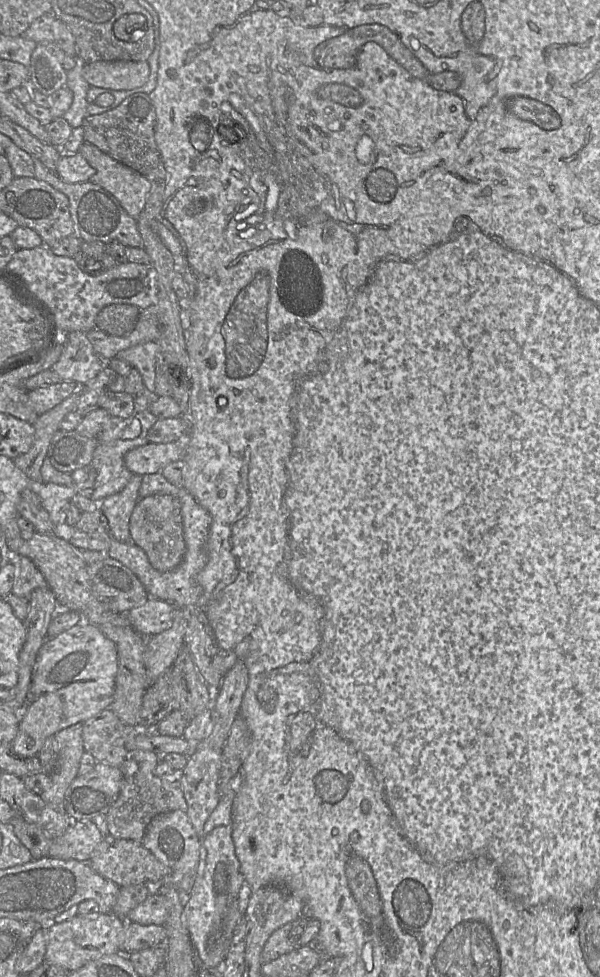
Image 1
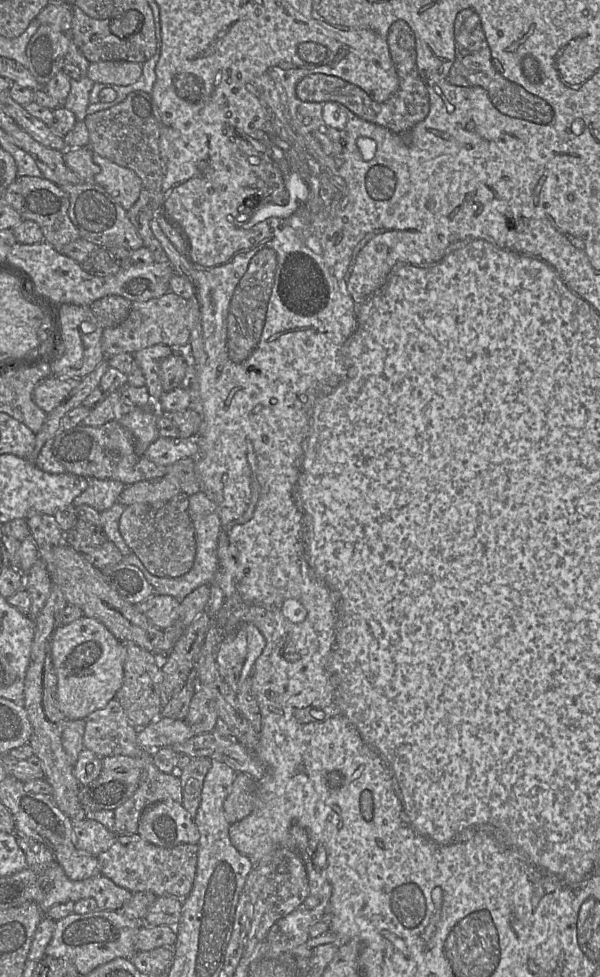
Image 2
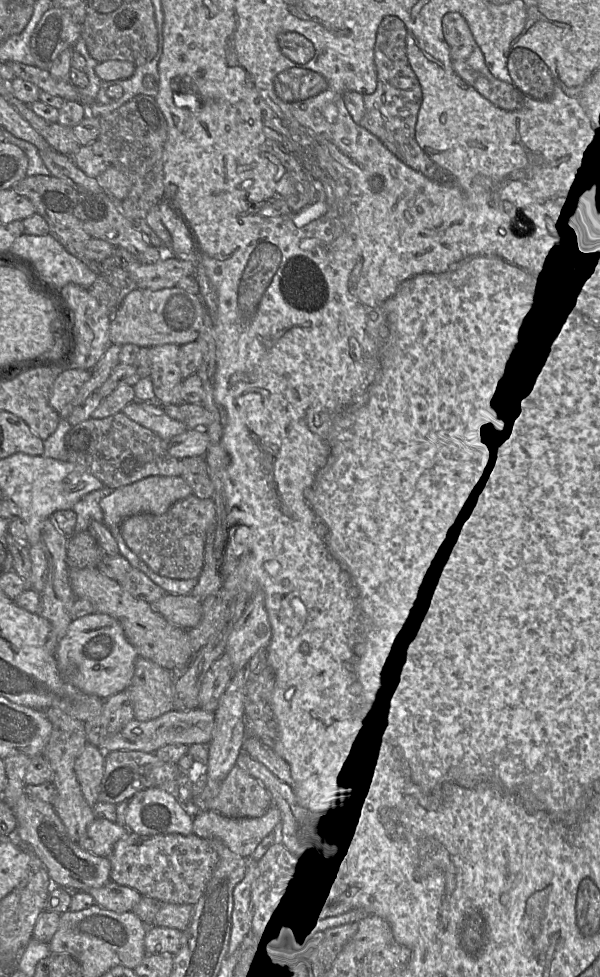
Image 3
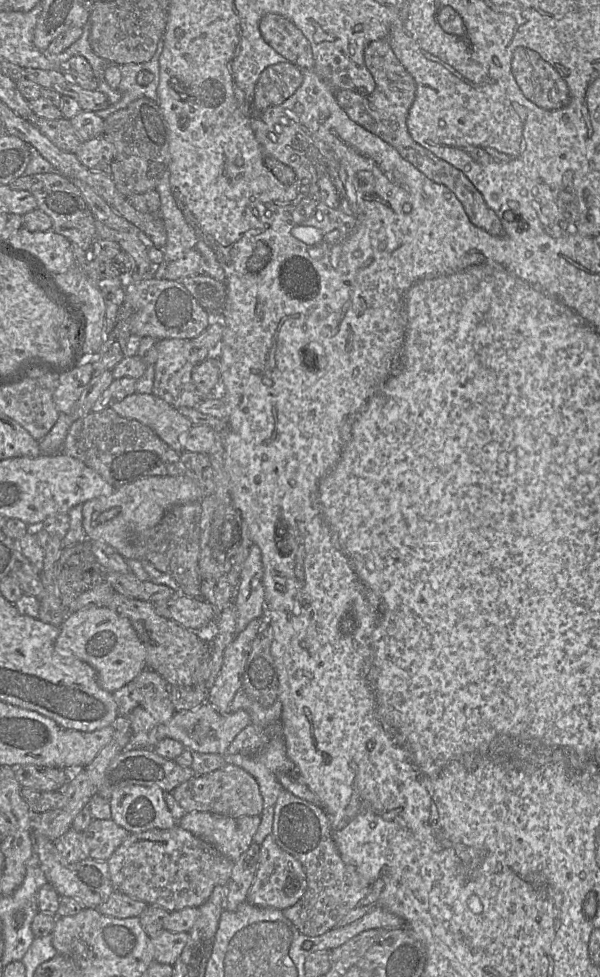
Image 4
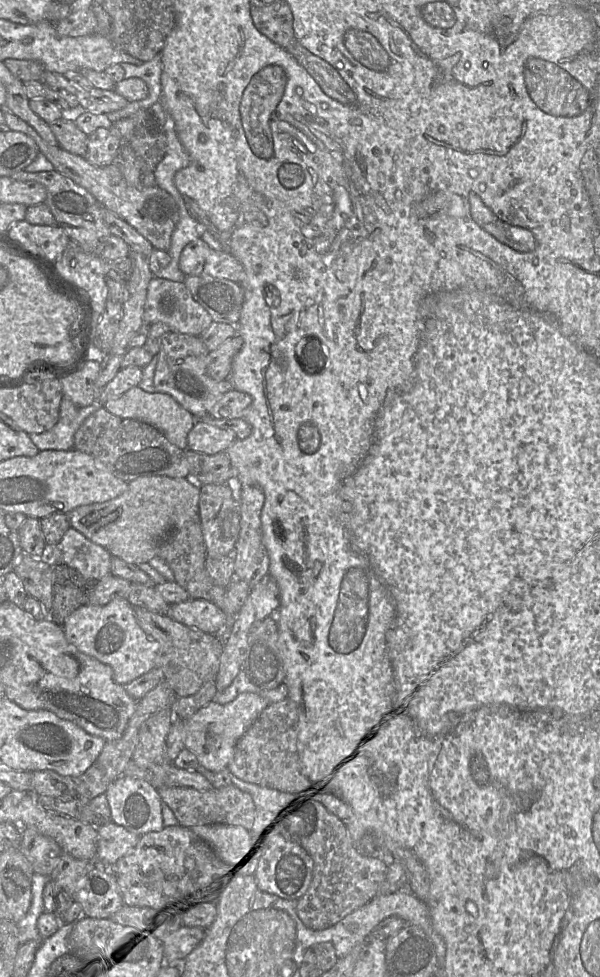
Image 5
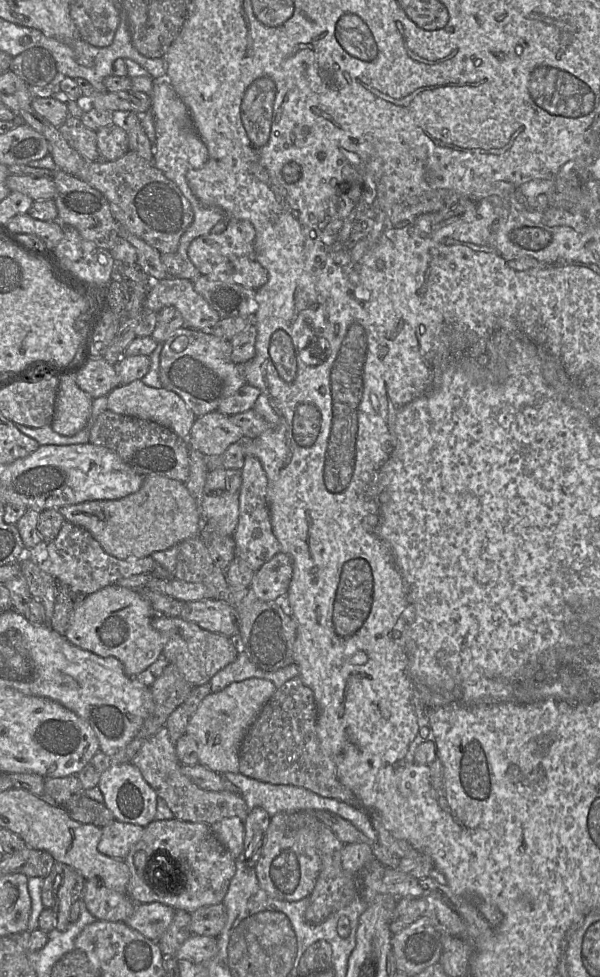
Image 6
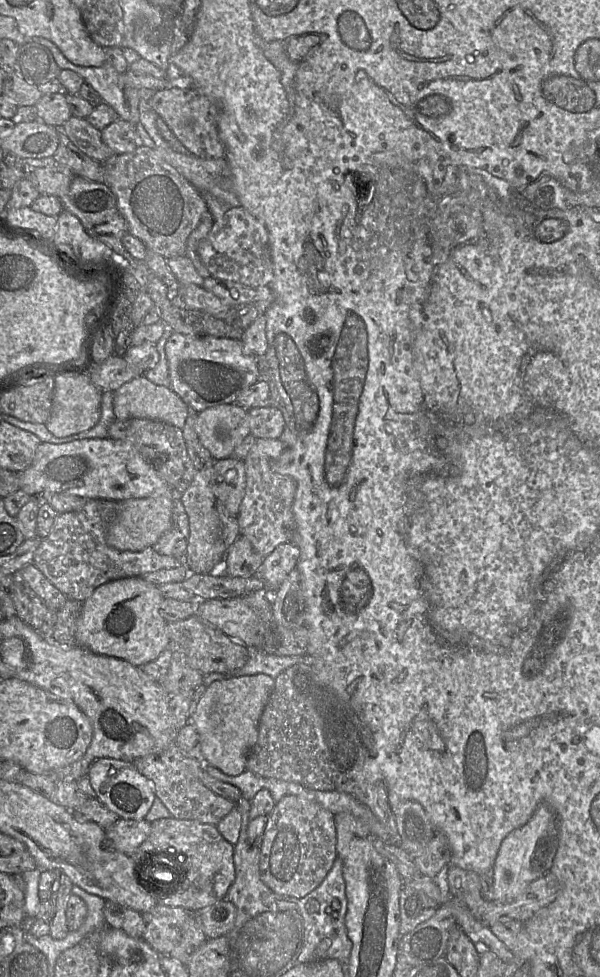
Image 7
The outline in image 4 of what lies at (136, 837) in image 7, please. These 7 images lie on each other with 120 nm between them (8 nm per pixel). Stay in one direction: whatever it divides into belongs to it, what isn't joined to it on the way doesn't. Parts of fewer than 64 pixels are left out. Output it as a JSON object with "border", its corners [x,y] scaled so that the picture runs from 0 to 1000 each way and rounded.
{"border":[[[157,838],[142,851],[150,878],[180,881],[190,871],[215,856],[215,852],[183,838]]]}

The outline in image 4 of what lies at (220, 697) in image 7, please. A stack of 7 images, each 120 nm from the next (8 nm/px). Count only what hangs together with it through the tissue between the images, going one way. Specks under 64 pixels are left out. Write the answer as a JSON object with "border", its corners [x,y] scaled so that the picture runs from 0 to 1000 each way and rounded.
{"border":[[[345,718],[322,727],[292,728],[280,739],[262,743],[247,750],[247,762],[250,766],[255,766],[270,756],[287,755],[322,770],[375,773],[397,750],[417,740],[418,736],[412,728],[367,730]]]}

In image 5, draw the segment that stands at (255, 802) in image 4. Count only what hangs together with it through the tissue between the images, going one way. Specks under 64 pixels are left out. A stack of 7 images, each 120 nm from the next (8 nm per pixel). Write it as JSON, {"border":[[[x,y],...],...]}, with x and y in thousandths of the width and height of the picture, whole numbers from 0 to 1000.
{"border":[[[392,803],[353,806],[343,810],[333,810],[315,805],[278,805],[262,808],[268,818],[280,821],[302,843],[320,843],[332,838],[370,837],[387,843],[422,849],[425,835],[422,816],[417,812]]]}

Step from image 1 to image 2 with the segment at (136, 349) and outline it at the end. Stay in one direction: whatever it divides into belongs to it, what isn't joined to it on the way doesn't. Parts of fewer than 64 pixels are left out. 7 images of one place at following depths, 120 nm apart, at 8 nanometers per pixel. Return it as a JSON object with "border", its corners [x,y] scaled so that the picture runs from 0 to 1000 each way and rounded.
{"border":[[[262,352],[237,358],[232,358],[225,361],[218,361],[223,364],[225,371],[233,375],[238,384],[242,386],[242,394],[247,397],[250,406],[255,412],[263,412],[270,404],[273,403],[273,399],[270,396],[270,392],[267,389],[267,375],[273,367],[287,363],[292,359],[303,359],[303,358],[292,358],[283,354]]]}

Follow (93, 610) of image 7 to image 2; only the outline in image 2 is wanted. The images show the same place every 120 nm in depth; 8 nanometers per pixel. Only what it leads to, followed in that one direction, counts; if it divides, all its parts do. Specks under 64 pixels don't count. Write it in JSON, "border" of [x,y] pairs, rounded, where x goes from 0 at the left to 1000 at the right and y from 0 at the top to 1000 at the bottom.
{"border":[[[138,631],[100,641],[85,656],[85,673],[95,692],[95,716],[113,737],[143,736],[192,714],[207,696],[212,666],[168,637]]]}

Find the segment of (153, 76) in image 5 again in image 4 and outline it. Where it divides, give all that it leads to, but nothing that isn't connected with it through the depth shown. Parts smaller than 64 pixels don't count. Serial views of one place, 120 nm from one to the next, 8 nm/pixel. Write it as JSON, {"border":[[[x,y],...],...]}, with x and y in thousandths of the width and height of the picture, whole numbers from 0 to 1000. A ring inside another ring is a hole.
{"border":[[[273,36],[268,39],[267,47],[262,47],[262,51],[250,62],[198,68],[202,72],[202,84],[197,88],[197,93],[202,95],[202,100],[197,104],[183,106],[177,112],[158,115],[162,119],[173,123],[177,119],[183,119],[187,116],[207,112],[218,104],[237,99],[262,102],[262,90],[267,83],[265,61],[272,48]],[[233,73],[250,73],[255,76],[257,81],[248,87],[233,88],[228,85],[228,77]]]}

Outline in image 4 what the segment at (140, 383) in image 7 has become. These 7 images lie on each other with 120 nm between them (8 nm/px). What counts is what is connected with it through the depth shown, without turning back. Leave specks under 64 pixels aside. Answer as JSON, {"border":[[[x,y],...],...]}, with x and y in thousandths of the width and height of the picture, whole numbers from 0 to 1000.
{"border":[[[225,401],[185,418],[202,427],[247,436],[285,459],[307,463],[305,448],[323,434],[270,407]]]}

